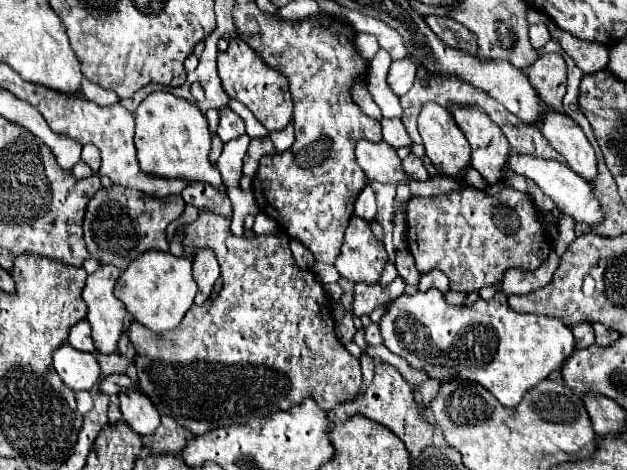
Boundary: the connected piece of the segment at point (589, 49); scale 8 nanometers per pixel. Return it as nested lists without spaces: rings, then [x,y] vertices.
[[[553,22],[547,24],[549,32],[553,38],[557,38],[563,46],[563,50],[575,60],[575,64],[585,72],[585,74],[595,74],[607,66],[609,60],[609,48],[603,44],[591,44],[583,40],[575,40],[571,34],[559,30]]]

